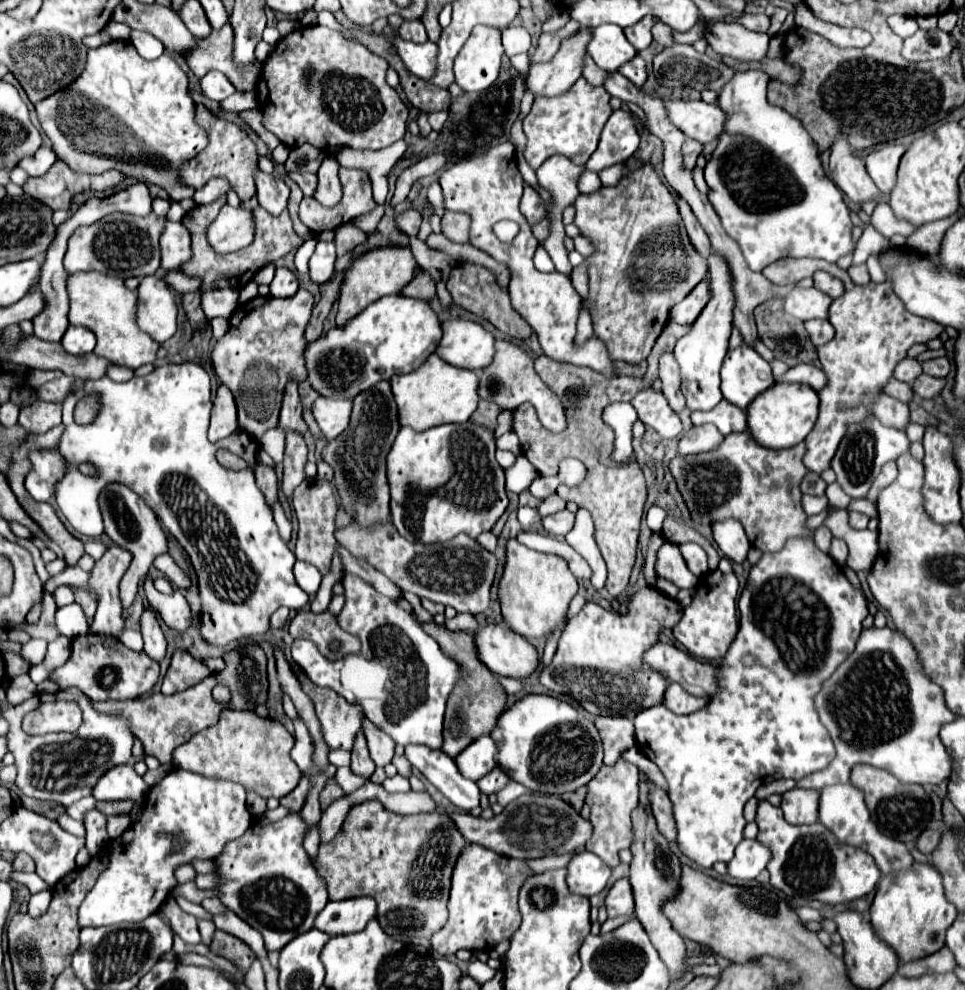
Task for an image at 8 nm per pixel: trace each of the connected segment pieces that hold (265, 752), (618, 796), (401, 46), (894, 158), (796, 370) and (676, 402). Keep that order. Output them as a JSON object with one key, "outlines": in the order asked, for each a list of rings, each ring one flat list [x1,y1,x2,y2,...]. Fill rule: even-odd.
{"outlines":[[[225,708,213,728,199,732,173,752,173,764,189,772,207,774,207,778,237,782,263,798,283,798,301,780,297,764,289,756,293,744,295,740,283,724,261,718,257,712]],[[619,762,615,766,603,766,599,774,587,784,589,792,585,802,591,806,591,824,593,824,593,838,587,844,587,850,601,856,611,868,619,864,619,850,631,848,633,844,633,822,631,822,631,812,639,806,639,770,637,766]],[[391,24,385,26,383,34,391,38,393,48,397,50,399,58,403,60,405,68,411,74,415,74,419,78,429,78,431,74,435,74,435,54,437,54,437,46,433,42,429,42,429,40,423,42,423,44,405,42]],[[885,144,877,150,873,150,867,158,865,158,865,164,867,164,867,172,869,176,873,178,873,182,877,184,879,188,879,196,873,198,873,202,863,202,861,208,871,214,873,208,879,204,879,202,885,202,889,198,889,194,893,192,895,188,895,182,897,182,897,168,899,168,899,160,901,156,905,154,905,146,899,146,899,144]],[[799,364,789,368,783,376,779,376,777,382,803,382,803,384,809,384,815,392,819,392,827,384,827,378,825,378,825,372,819,370,817,366]],[[663,354,659,358,659,380,663,382,663,396,667,398,669,406,675,410,675,412,681,412,685,410,685,398,679,390,679,384,681,384,681,378,679,378,679,366,673,358,673,354]]]}

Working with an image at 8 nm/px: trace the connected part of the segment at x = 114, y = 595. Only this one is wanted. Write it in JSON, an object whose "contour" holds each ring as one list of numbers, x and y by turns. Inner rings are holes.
{"contour":[[111,546,107,548,107,552,103,554,101,560,95,562,95,568,91,572,91,586,99,592,99,603,95,612,95,618,93,618,93,624,89,626,89,632,105,638,105,646,111,648,111,640,117,640,121,638,121,632,125,630,125,618,123,618,123,606,121,606,121,598,119,598,119,582,125,574,125,570,129,568,131,564,131,554,129,550,121,548,121,546]]}

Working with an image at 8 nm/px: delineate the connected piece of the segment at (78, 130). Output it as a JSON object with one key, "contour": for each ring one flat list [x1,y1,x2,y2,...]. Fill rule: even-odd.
{"contour":[[115,40,103,44,101,48,89,50,85,72,69,88,45,98,43,102,37,102,35,108,41,128,49,136,59,160,69,164,75,172,101,174,115,168,139,180,163,186,171,200,179,202,193,196,193,190,185,188,177,178,179,166,197,156,209,144,205,128,195,122,195,102,187,90,187,84,187,74,173,60,173,56,163,54,159,60,147,62,137,54,131,42]]}

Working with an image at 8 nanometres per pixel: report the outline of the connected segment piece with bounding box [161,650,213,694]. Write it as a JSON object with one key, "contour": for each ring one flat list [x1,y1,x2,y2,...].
{"contour":[[175,650,171,656,169,670,163,678,163,694,175,694,179,690,185,690,185,686,193,686,199,680,203,680,207,674,213,674,203,662,195,660,191,654,183,650]]}

